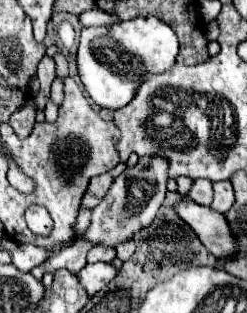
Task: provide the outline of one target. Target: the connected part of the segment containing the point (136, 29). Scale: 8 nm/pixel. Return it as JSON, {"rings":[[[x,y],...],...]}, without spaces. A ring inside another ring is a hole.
{"rings":[[[138,17],[112,27],[84,27],[78,45],[78,73],[92,101],[104,109],[120,109],[130,103],[138,87],[176,63],[178,39],[170,25],[158,17]],[[116,59],[116,61],[106,61]]]}

